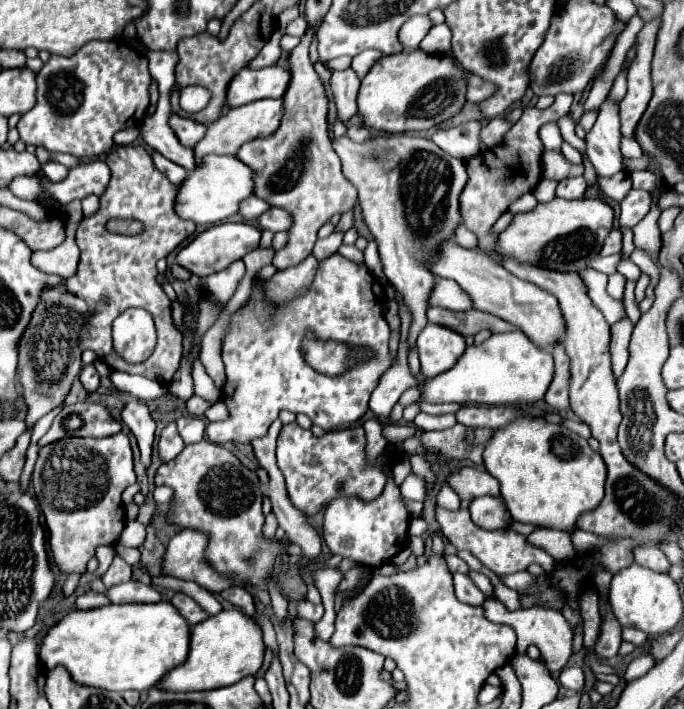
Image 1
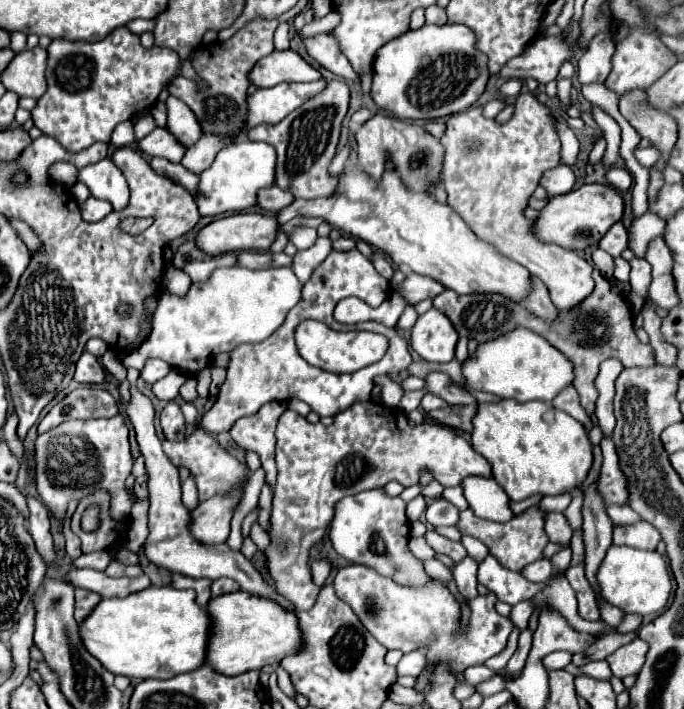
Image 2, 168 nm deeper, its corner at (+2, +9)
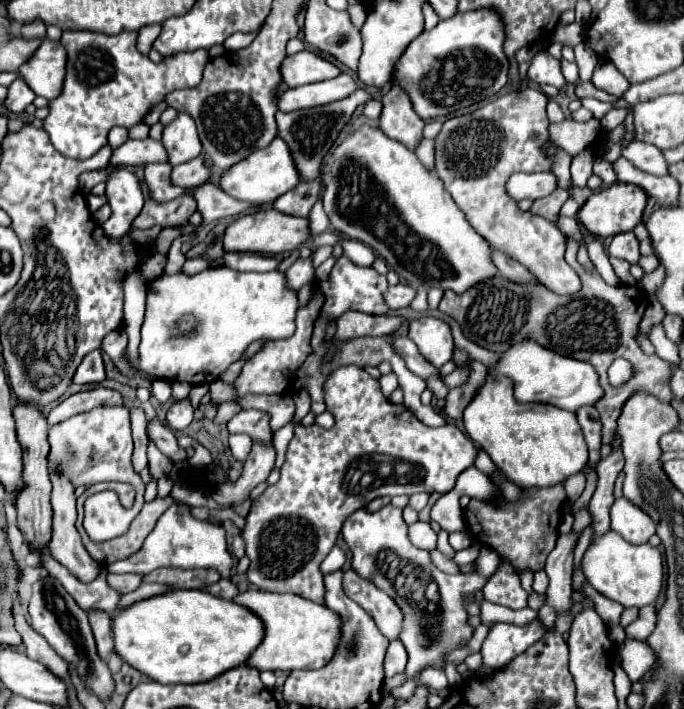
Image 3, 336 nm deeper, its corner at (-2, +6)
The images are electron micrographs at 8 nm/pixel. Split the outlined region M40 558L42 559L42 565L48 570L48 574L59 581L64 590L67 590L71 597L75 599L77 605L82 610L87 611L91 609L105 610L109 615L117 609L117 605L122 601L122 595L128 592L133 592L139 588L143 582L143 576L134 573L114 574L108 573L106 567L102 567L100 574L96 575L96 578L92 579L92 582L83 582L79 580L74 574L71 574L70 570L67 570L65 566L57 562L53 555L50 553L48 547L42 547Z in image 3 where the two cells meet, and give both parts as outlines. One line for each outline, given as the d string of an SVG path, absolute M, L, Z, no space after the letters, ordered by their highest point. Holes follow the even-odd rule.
M47 546L42 547L40 558L48 574L60 582L82 610L99 609L112 615L119 602L122 601L121 592L107 583L106 567L102 567L100 574L96 575L92 582L83 582L57 562Z
M108 573L107 583L110 583L111 587L115 587L115 590L121 592L121 595L125 595L128 592L133 592L139 588L143 582L144 575L134 573L114 574Z

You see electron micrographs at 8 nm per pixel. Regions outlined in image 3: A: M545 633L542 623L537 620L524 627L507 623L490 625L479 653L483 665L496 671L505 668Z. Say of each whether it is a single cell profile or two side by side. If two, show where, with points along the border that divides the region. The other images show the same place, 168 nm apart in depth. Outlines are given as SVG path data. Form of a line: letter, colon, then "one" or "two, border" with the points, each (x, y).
A: one

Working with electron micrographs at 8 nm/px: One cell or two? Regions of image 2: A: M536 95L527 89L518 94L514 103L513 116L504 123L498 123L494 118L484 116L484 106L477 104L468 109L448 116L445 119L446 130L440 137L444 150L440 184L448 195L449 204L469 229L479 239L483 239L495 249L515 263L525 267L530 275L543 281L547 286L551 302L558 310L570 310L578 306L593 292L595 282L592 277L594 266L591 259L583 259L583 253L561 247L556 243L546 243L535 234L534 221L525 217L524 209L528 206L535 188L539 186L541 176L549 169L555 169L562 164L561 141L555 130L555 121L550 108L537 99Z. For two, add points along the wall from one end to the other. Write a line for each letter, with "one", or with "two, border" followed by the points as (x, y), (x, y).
A: one

